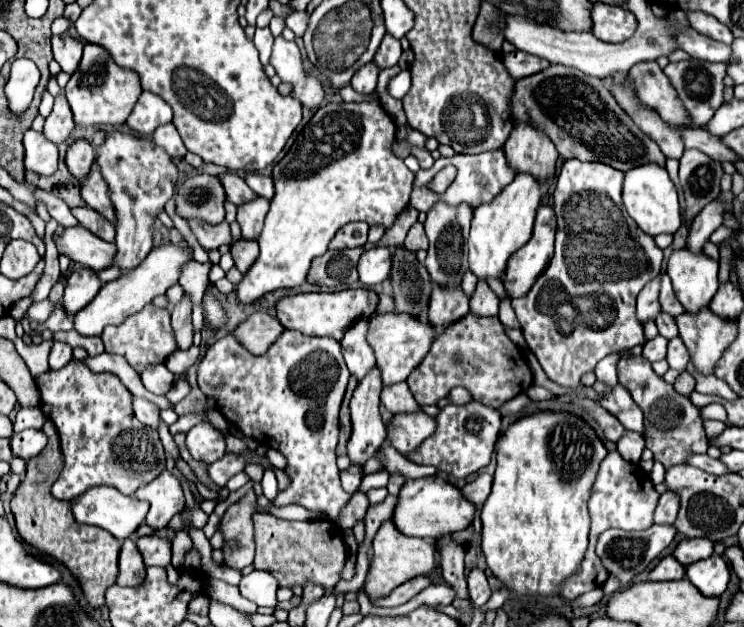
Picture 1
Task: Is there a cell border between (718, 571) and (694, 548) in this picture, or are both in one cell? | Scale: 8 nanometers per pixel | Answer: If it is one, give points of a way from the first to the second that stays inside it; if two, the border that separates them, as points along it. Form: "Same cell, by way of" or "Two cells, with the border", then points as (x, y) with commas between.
Two cells, with the border (686, 568), (688, 565), (696, 563), (696, 561), (701, 561), (702, 559), (707, 559), (708, 557), (711, 557), (713, 554)

